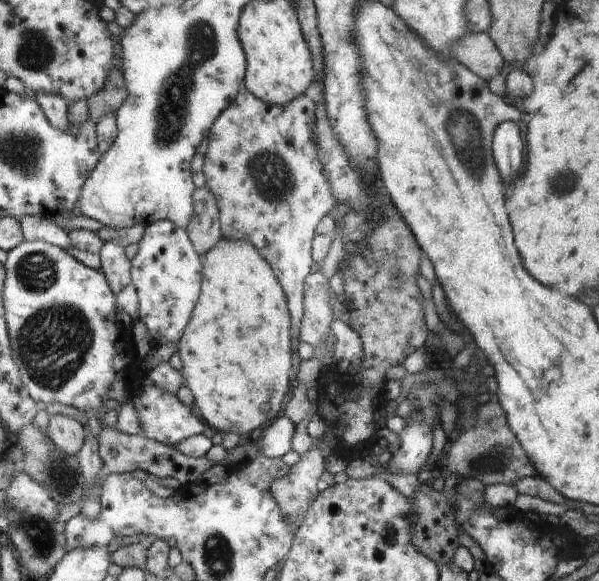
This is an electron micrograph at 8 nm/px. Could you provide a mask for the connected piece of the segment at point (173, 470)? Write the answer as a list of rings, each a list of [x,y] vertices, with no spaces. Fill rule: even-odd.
[[[106,424],[102,425],[102,427],[99,442],[102,459],[104,459],[104,471],[102,471],[102,482],[96,487],[98,497],[103,497],[102,491],[104,491],[106,479],[112,473],[126,473],[142,469],[159,478],[174,477],[174,479],[180,480],[185,488],[187,484],[198,484],[201,481],[200,477],[204,475],[204,471],[213,466],[213,462],[206,456],[201,458],[192,457],[182,453],[174,446],[153,440],[145,435],[130,435],[118,427],[112,428]]]

